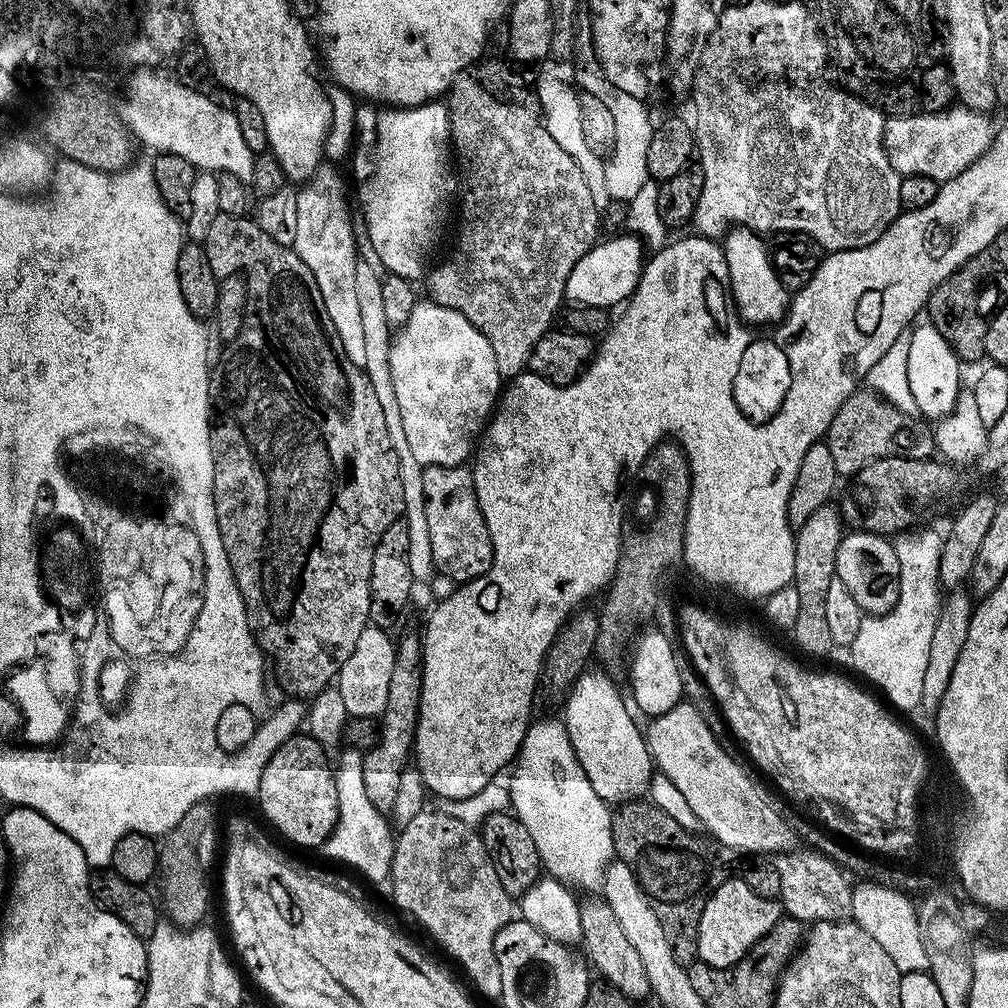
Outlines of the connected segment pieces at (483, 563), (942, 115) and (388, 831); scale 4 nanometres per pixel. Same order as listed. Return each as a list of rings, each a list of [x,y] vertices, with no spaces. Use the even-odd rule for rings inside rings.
[[[458,464],[425,467],[422,494],[426,494],[426,526],[430,529],[433,569],[457,585],[486,574],[492,565],[492,539],[486,518],[478,506],[472,468]]]
[[[953,106],[943,112],[917,111],[917,116],[891,116],[884,121],[884,149],[890,158],[890,166],[901,176],[922,174],[926,178],[938,181],[954,178],[962,170],[966,170],[976,159],[992,145],[994,123],[991,115],[967,106]]]
[[[344,764],[336,771],[338,786],[338,822],[332,837],[324,843],[322,852],[332,860],[341,860],[352,868],[357,868],[372,884],[380,884],[392,875],[392,850],[394,828],[385,813],[374,808],[365,793],[362,782],[362,764]]]

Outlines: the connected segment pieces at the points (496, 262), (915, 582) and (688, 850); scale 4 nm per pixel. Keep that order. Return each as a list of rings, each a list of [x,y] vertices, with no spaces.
[[[461,74],[457,76],[451,88],[446,93],[448,105],[448,121],[450,122],[450,148],[454,153],[454,160],[460,163],[460,172],[464,175],[464,189],[460,192],[460,221],[456,224],[456,241],[452,249],[444,256],[441,264],[433,263],[427,269],[426,281],[428,280],[427,299],[433,300],[447,308],[458,310],[464,315],[477,330],[486,337],[494,350],[494,362],[498,362],[498,370],[501,377],[511,378],[519,376],[528,366],[528,358],[537,342],[545,336],[553,327],[552,319],[557,319],[561,311],[562,303],[565,301],[564,291],[570,272],[574,264],[586,254],[593,245],[597,243],[596,231],[600,228],[600,216],[598,205],[594,202],[594,194],[590,194],[590,186],[586,186],[586,178],[566,150],[550,138],[550,130],[546,130],[543,119],[535,111],[523,108],[520,104],[507,104],[496,92],[491,90],[479,75]]]
[[[920,530],[909,531],[895,541],[900,571],[898,602],[881,616],[865,615],[860,633],[855,636],[850,649],[853,666],[873,684],[873,689],[881,688],[902,710],[916,710],[921,705],[930,642],[942,603],[939,580],[939,559],[943,552],[941,533],[916,531]]]
[[[651,802],[619,805],[612,812],[612,832],[615,859],[633,871],[641,890],[655,905],[674,961],[683,966],[697,963],[698,922],[702,910],[710,894],[730,876],[724,861],[725,849],[707,835],[683,829]]]

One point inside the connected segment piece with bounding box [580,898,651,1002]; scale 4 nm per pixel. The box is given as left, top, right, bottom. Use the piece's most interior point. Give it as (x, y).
(611, 953)

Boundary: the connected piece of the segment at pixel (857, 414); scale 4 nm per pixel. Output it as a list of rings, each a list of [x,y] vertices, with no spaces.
[[[862,388],[853,392],[839,408],[828,428],[826,443],[833,455],[837,475],[842,478],[856,475],[869,460],[897,455],[902,443],[908,444],[909,451],[918,452],[918,449],[930,448],[934,440],[931,429],[924,427],[923,421],[914,423],[908,415],[880,398],[879,393],[866,390]]]

